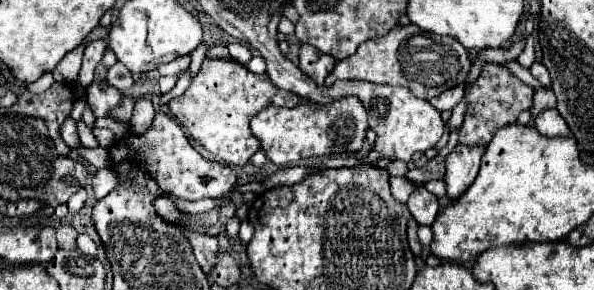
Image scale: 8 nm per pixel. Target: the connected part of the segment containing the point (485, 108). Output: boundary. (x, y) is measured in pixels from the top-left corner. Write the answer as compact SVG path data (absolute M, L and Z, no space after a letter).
M486 64L478 80L466 90L466 102L468 110L464 114L464 124L460 128L460 142L470 146L486 146L496 130L516 122L518 114L532 106L532 88L520 82L502 66Z

